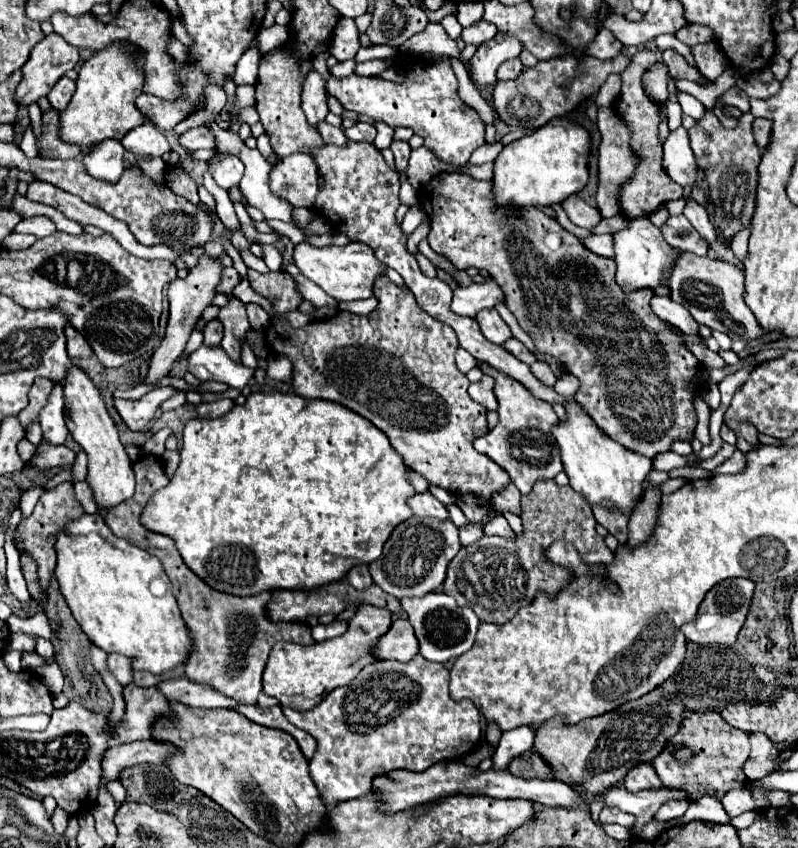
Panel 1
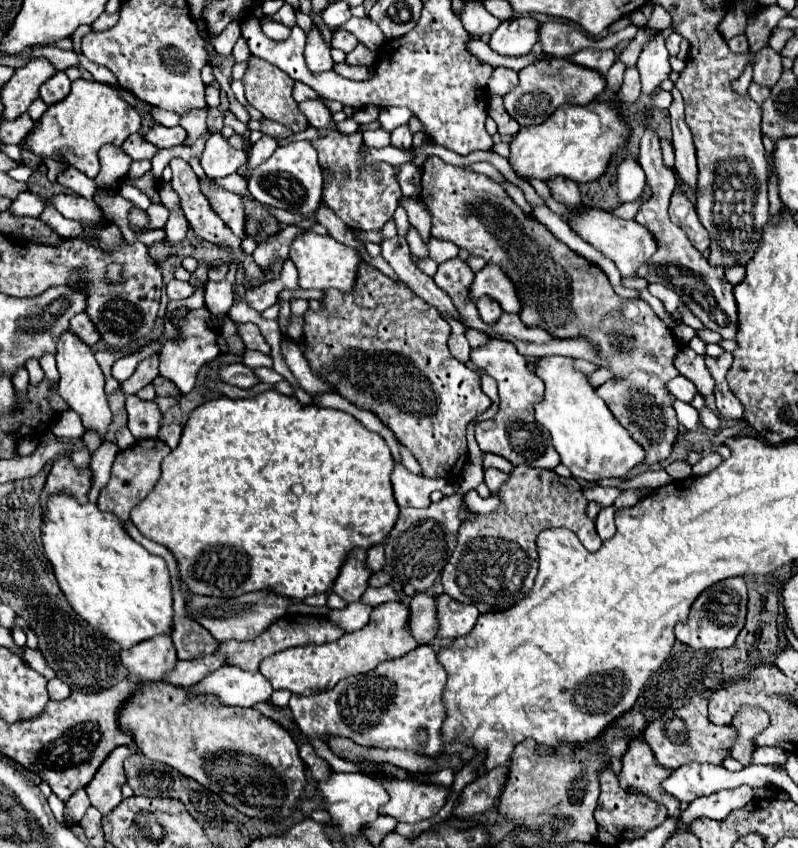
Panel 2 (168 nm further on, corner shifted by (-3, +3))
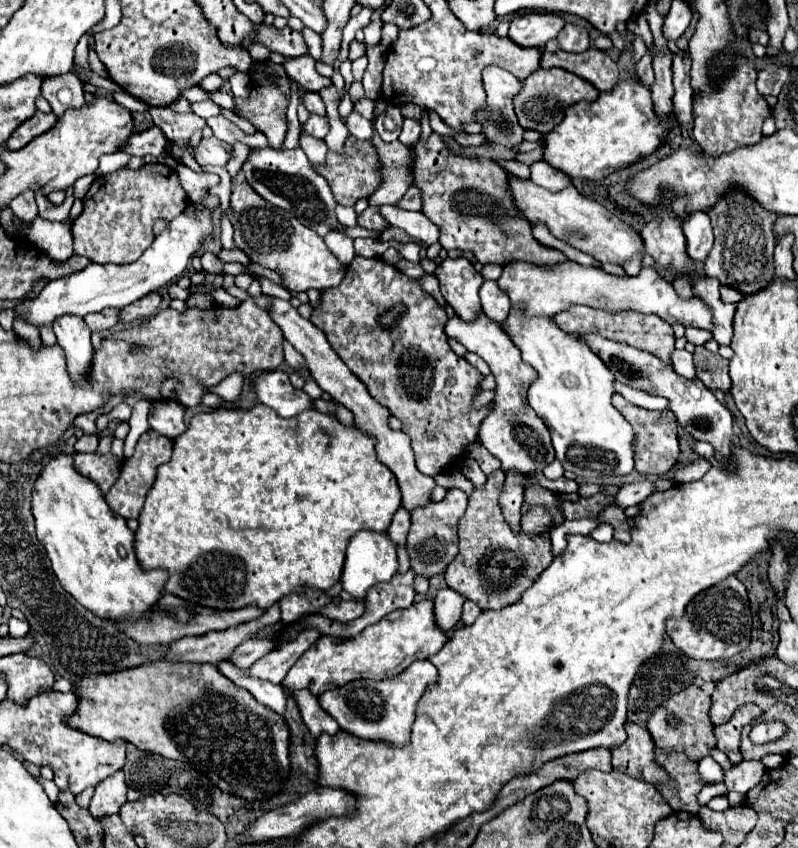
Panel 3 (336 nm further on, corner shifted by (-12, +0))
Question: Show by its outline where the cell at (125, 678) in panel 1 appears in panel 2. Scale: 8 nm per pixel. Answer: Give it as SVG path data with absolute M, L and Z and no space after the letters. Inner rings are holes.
M156 636L120 652L122 664L138 682L160 682L174 670L178 658L170 636Z

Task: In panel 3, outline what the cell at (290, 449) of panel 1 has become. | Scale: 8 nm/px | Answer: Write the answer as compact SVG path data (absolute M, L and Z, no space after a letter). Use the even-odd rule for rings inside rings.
M255 405L251 409L219 407L211 413L197 413L191 419L187 431L175 439L171 461L157 469L155 485L147 493L145 507L139 515L141 521L135 533L135 551L143 569L161 567L169 571L171 577L165 589L181 599L187 599L197 605L213 607L213 609L239 609L251 603L263 609L269 609L281 597L289 593L301 595L307 587L319 589L319 591L331 589L341 579L343 557L345 557L345 549L351 535L363 529L385 533L399 507L401 507L401 499L399 499L399 487L395 483L395 475L391 475L391 471L387 471L387 465L383 465L377 459L375 439L363 433L357 425L343 425L333 413L321 413L315 409L307 409L291 419L283 419L275 411L263 405Z

